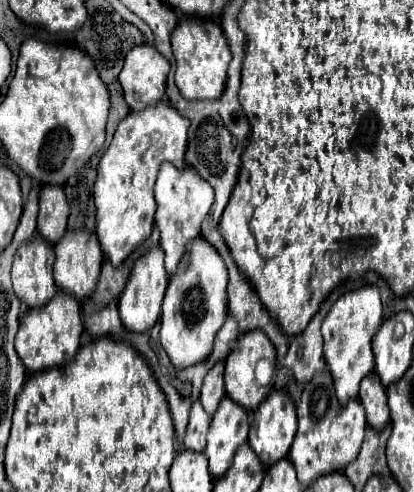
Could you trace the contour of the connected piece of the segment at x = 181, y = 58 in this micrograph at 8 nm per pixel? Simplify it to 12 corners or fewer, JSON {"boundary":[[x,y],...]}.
{"boundary":[[196,17],[172,31],[184,99],[214,101],[232,53],[220,25]]}

